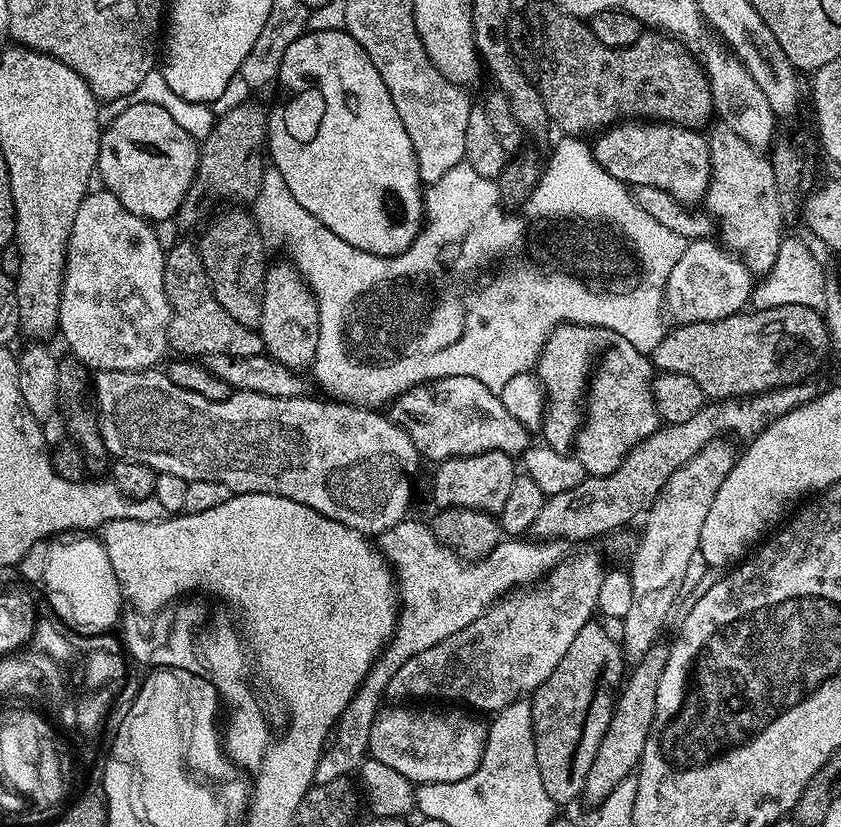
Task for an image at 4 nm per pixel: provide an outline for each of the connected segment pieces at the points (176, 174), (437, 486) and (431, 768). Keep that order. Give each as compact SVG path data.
M132 103L124 106L129 108L122 109L109 124L107 121L101 131L95 171L98 180L104 183L101 185L114 194L130 214L149 222L171 221L194 182L200 144L186 134L162 106Z
M483 452L473 456L451 456L435 465L436 473L432 476L432 496L436 499L435 507L469 508L479 512L498 514L502 510L506 497L514 486L518 474L518 464L506 452Z
M388 706L377 716L370 730L371 759L398 770L413 785L458 782L482 762L488 730L485 721L475 720L467 711L435 712L424 706Z

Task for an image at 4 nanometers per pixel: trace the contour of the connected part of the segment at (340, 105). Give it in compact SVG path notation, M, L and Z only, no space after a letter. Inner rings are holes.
M322 30L321 32L306 31L296 42L286 50L282 57L278 85L280 84L280 97L276 105L271 106L268 116L268 130L266 152L270 157L271 167L286 178L286 186L290 186L290 194L302 206L302 210L310 210L326 230L338 234L342 242L350 242L363 252L375 256L397 256L407 250L419 234L424 222L424 193L425 189L420 182L418 174L418 158L414 158L414 146L410 143L410 134L406 134L406 126L402 126L402 118L398 118L398 110L394 110L394 98L390 98L390 90L386 90L386 82L378 75L374 62L370 62L370 54L358 46L358 42L346 30Z

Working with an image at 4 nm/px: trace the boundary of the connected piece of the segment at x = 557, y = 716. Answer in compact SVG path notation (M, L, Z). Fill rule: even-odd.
M589 622L578 630L562 662L554 666L554 674L531 693L538 774L542 774L546 794L550 794L558 806L570 803L583 793L586 774L590 774L590 762L594 762L602 734L606 734L606 726L612 717L614 693L625 672L626 658L621 645L611 640L605 627L599 628L596 622Z

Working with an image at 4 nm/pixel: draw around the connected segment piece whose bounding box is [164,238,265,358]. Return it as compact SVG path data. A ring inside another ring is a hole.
M180 238L166 252L164 285L172 311L168 323L168 346L173 353L184 358L203 358L210 354L230 354L238 358L265 355L259 331L234 322L234 318L230 318L230 314L226 314L222 306L218 306L218 298L214 298L206 270L202 266L200 249L193 241L191 244L188 238Z

